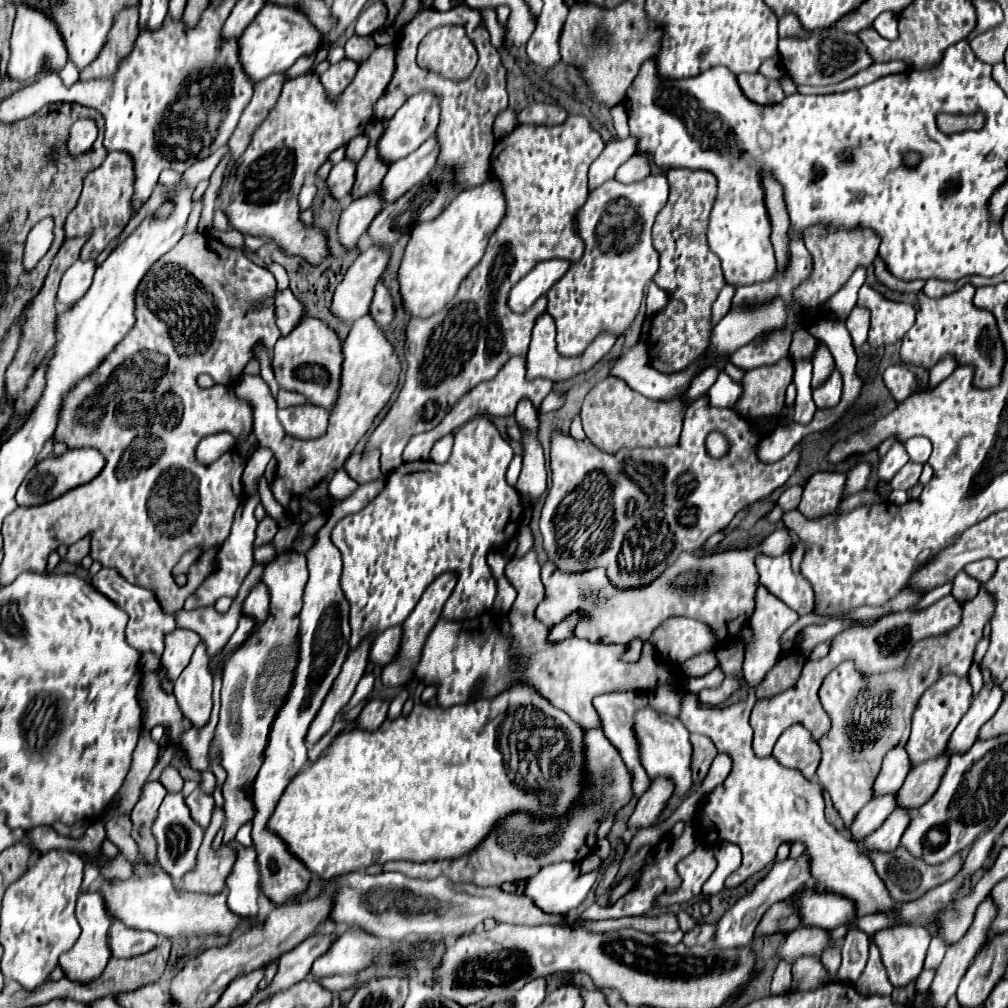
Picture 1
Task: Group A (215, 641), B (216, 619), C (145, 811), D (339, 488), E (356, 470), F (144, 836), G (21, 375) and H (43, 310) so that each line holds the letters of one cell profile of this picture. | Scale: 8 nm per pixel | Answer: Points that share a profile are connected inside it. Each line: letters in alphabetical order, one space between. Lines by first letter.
A B
C F
D
E
G H

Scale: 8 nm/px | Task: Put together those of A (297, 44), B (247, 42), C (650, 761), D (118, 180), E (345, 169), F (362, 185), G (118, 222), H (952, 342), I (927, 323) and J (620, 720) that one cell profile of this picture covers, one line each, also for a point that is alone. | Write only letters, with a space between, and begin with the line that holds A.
A B
C
D G
E
F
H I
J

